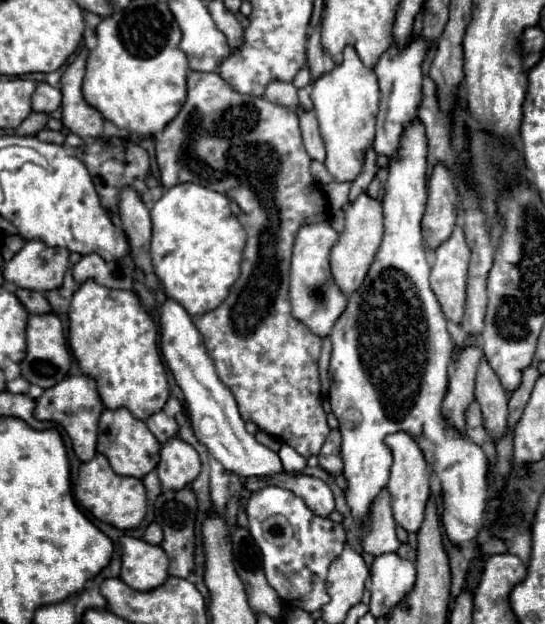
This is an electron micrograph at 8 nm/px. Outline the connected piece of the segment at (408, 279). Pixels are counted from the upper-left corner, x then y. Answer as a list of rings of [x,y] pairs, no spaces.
[[[415,119],[415,123],[411,123],[411,127],[407,127],[403,131],[403,137],[401,137],[401,149],[399,153],[395,155],[395,159],[391,161],[389,165],[389,179],[387,179],[387,185],[385,185],[385,199],[383,199],[383,217],[385,217],[385,235],[383,235],[383,241],[381,241],[381,247],[375,255],[375,261],[363,281],[363,285],[359,287],[359,291],[355,291],[353,295],[349,295],[349,303],[347,303],[347,309],[341,313],[341,317],[337,319],[329,339],[333,343],[333,353],[331,353],[331,365],[329,365],[329,377],[331,377],[331,389],[329,389],[329,403],[331,403],[331,411],[333,415],[337,417],[339,421],[339,431],[341,431],[341,455],[343,455],[343,463],[345,463],[345,469],[343,469],[343,475],[349,483],[349,489],[345,493],[347,497],[347,503],[351,507],[351,513],[355,519],[363,519],[369,515],[369,507],[373,503],[373,499],[379,495],[379,491],[387,485],[387,479],[389,479],[389,467],[391,467],[391,451],[387,451],[383,439],[389,435],[389,433],[397,433],[397,431],[407,431],[409,435],[415,435],[419,447],[423,449],[427,461],[437,461],[435,465],[435,473],[441,481],[441,487],[443,487],[443,529],[449,537],[449,541],[457,547],[461,547],[463,543],[467,541],[475,541],[479,529],[483,527],[483,513],[485,513],[485,507],[487,507],[487,491],[489,491],[489,485],[487,485],[487,457],[483,453],[483,449],[475,443],[471,443],[469,437],[463,437],[459,431],[451,429],[445,425],[443,417],[441,417],[441,403],[443,403],[443,397],[445,397],[445,391],[447,391],[447,383],[449,383],[449,375],[447,375],[447,369],[449,369],[449,363],[451,363],[451,357],[453,357],[453,343],[451,343],[451,337],[449,337],[449,331],[445,327],[445,317],[443,317],[443,311],[441,311],[441,305],[429,285],[429,263],[425,259],[425,245],[423,245],[423,235],[421,235],[421,217],[423,217],[423,211],[425,211],[425,203],[427,203],[427,185],[425,185],[425,171],[427,171],[427,137],[425,137],[425,127],[421,125],[421,121]]]

